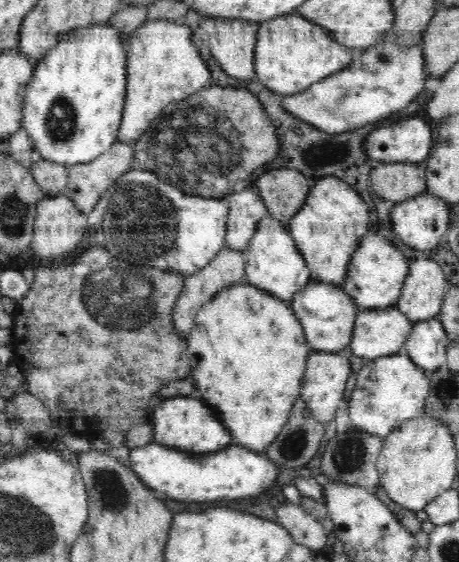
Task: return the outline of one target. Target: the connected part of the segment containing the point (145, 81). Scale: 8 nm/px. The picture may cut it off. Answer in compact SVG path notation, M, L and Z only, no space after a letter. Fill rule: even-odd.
M147 20L130 33L127 53L127 93L117 140L136 142L161 111L195 91L211 86L211 73L192 44L191 28L182 21Z

